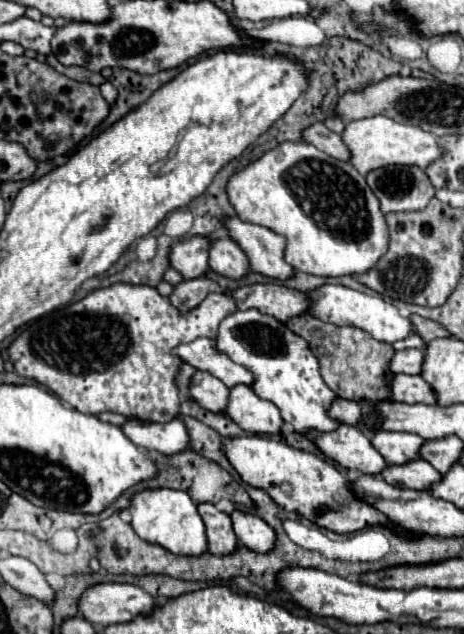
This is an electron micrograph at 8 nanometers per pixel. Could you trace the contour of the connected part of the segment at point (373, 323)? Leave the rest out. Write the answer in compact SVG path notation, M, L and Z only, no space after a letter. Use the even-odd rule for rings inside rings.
M331 284L317 288L309 296L311 296L311 316L327 320L331 324L361 328L361 330L369 332L373 338L389 342L389 344L415 334L415 328L413 328L413 322L409 320L409 316L403 316L399 312L399 308L395 308L391 302L385 302L383 298L369 296L369 294L363 294L363 292L345 288L345 286L331 286ZM317 292L321 292L323 296L319 296Z

